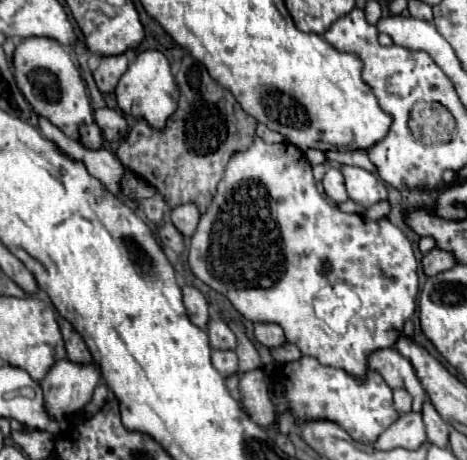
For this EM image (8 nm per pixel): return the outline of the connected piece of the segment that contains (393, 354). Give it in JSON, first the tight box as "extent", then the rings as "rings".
{"extent":[369,349,427,411],"rings":[[[381,349],[375,351],[369,357],[369,367],[373,371],[379,371],[379,375],[383,375],[383,381],[395,389],[407,389],[409,395],[415,399],[412,403],[412,411],[421,411],[423,403],[427,401],[427,393],[421,385],[421,381],[417,379],[417,373],[413,369],[413,365],[409,363],[409,359],[405,359],[397,349]]]}

